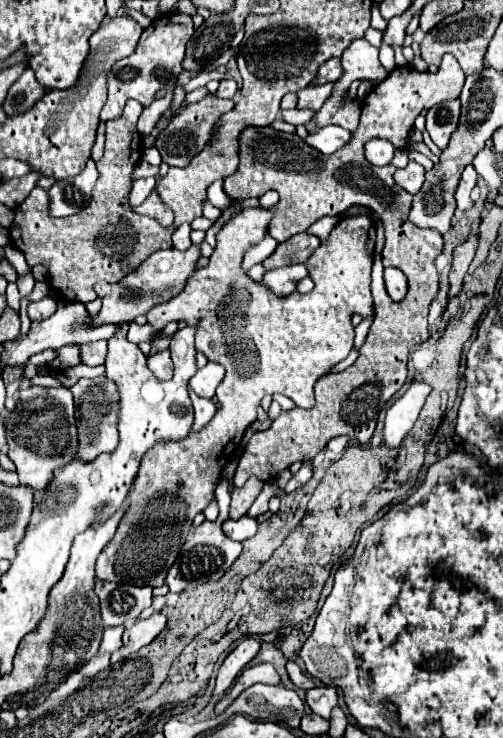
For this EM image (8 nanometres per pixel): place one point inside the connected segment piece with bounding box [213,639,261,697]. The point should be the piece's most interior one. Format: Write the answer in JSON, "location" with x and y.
{"location":[234,662]}

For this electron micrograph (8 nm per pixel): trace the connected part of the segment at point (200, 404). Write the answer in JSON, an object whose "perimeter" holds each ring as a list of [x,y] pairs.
{"perimeter":[[[189,389],[189,397],[191,397],[193,409],[195,409],[195,423],[193,423],[193,427],[191,427],[191,433],[197,433],[199,429],[203,429],[203,427],[213,419],[217,407],[215,407],[213,401],[199,397],[193,389]]]}

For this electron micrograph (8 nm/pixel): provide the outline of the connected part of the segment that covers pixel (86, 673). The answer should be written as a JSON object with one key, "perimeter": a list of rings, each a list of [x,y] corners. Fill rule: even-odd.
{"perimeter":[[[95,655],[87,665],[83,665],[79,669],[79,673],[83,677],[95,677],[99,671],[103,671],[105,667],[109,667],[109,655]]]}

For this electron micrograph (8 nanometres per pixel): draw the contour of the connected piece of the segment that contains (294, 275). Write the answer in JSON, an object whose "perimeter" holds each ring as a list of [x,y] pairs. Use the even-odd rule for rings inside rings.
{"perimeter":[[[297,263],[297,265],[285,265],[281,269],[271,269],[265,273],[263,277],[263,283],[267,287],[273,289],[273,293],[277,295],[287,295],[287,293],[293,293],[297,283],[307,277],[309,271],[303,263]]]}

